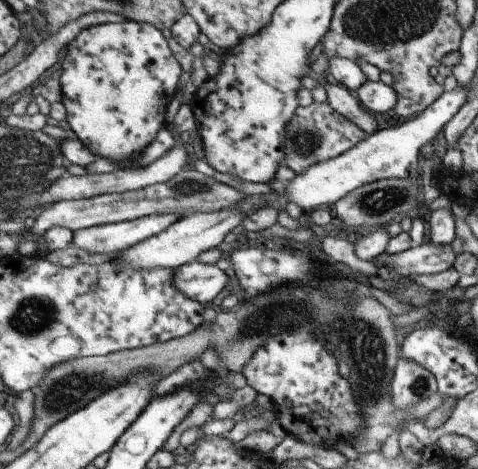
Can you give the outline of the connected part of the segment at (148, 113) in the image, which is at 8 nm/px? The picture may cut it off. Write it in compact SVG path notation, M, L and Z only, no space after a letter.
M126 19L122 23L107 23L84 29L74 43L68 45L62 68L59 75L64 91L62 103L67 111L64 125L71 128L96 157L105 157L118 163L136 159L158 137L162 127L167 125L168 108L178 93L180 77L184 73L160 29L149 23Z

